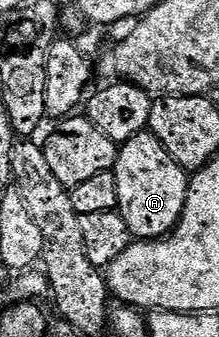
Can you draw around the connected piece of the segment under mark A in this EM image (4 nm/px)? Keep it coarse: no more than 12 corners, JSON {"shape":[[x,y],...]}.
{"shape":[[150,132],[116,155],[133,239],[172,233],[189,175]]}

